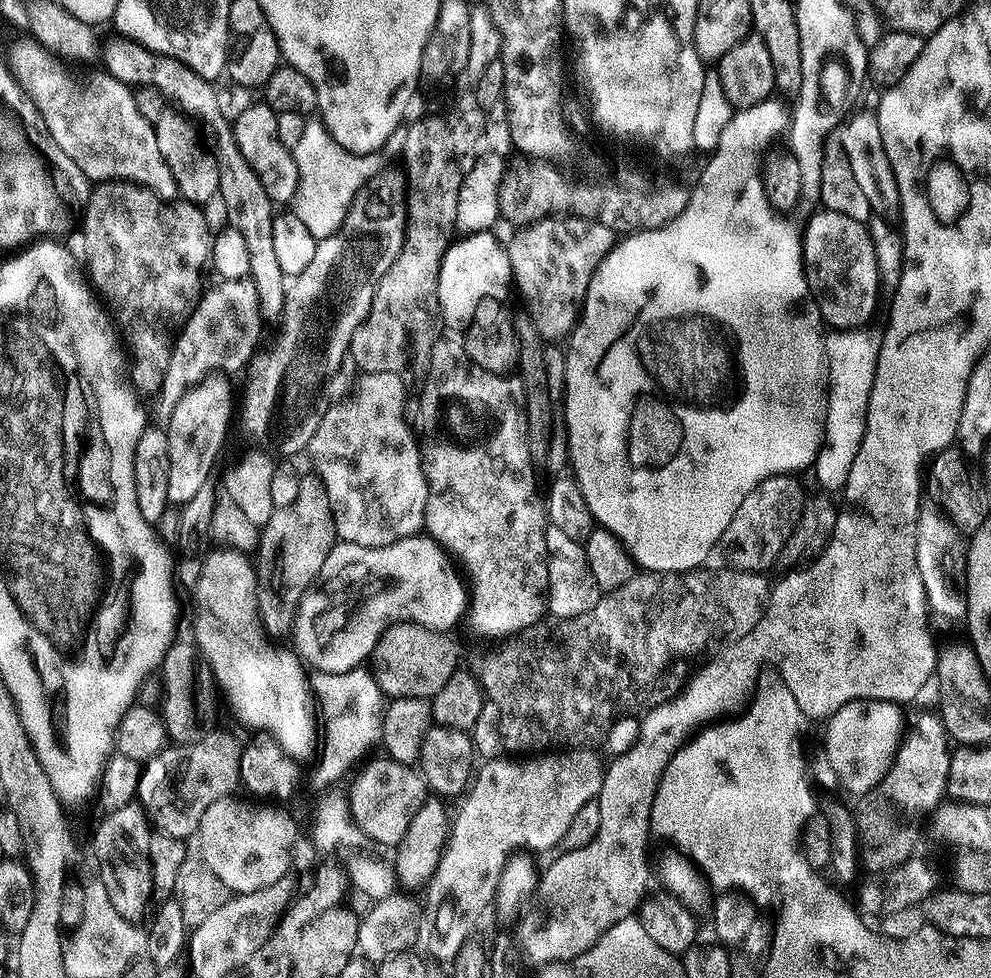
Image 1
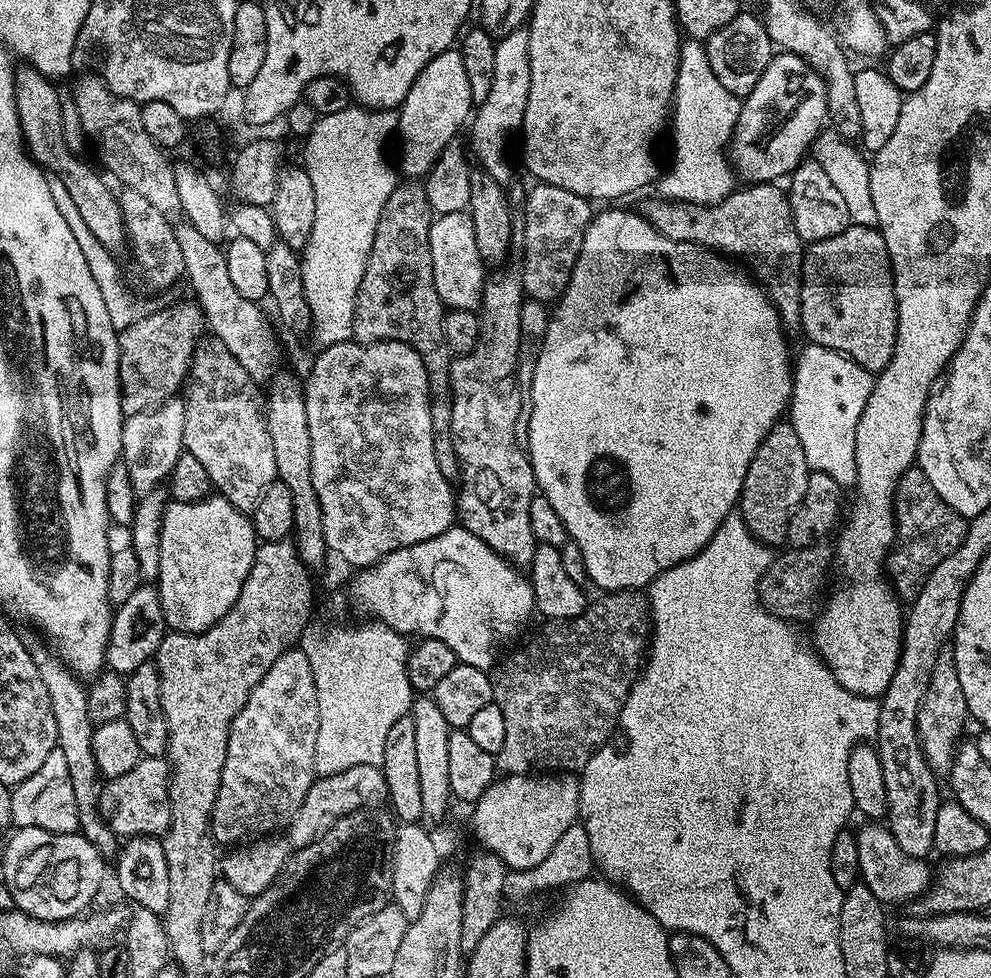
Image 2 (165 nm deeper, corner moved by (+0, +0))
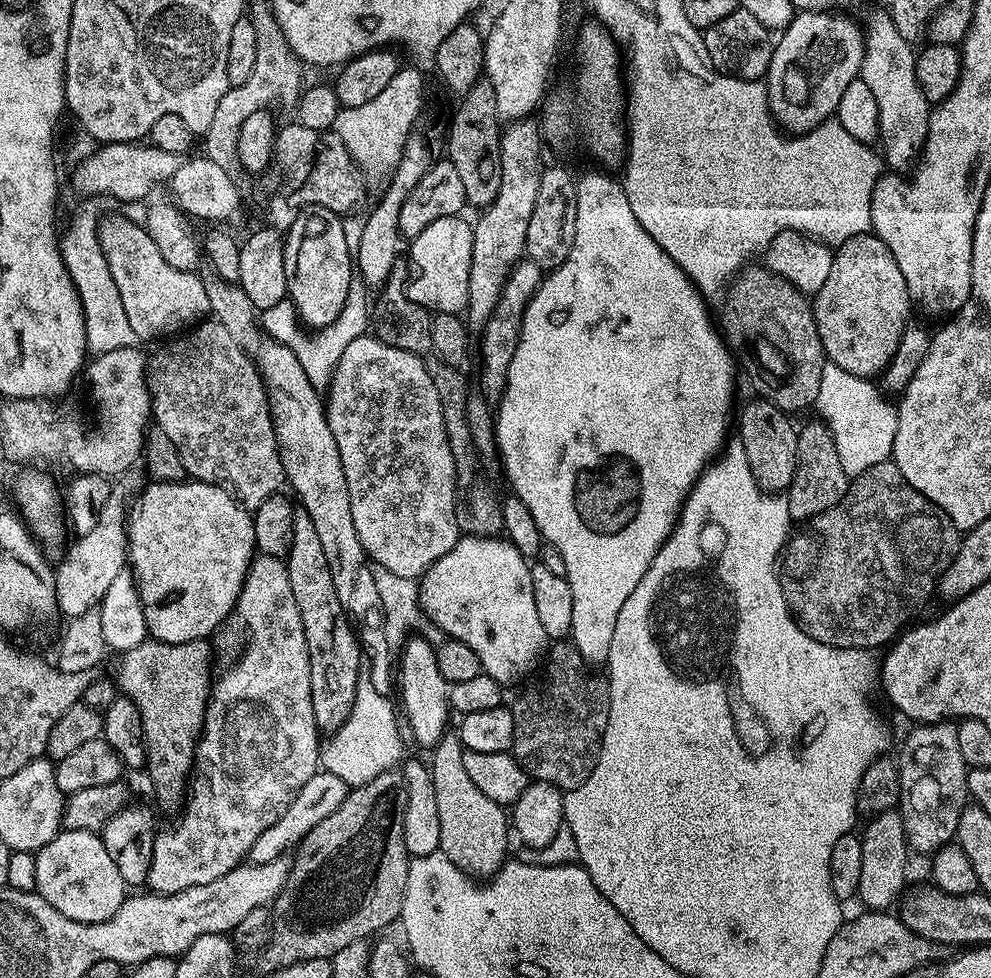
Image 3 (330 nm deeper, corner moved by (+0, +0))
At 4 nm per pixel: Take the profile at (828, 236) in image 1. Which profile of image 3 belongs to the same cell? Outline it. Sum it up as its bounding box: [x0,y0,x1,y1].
[811,234,914,378]

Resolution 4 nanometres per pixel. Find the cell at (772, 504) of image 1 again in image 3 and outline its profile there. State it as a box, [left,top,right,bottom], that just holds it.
[738,398,798,493]

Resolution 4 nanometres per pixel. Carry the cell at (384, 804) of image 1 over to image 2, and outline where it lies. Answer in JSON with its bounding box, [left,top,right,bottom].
[286,765,388,849]

